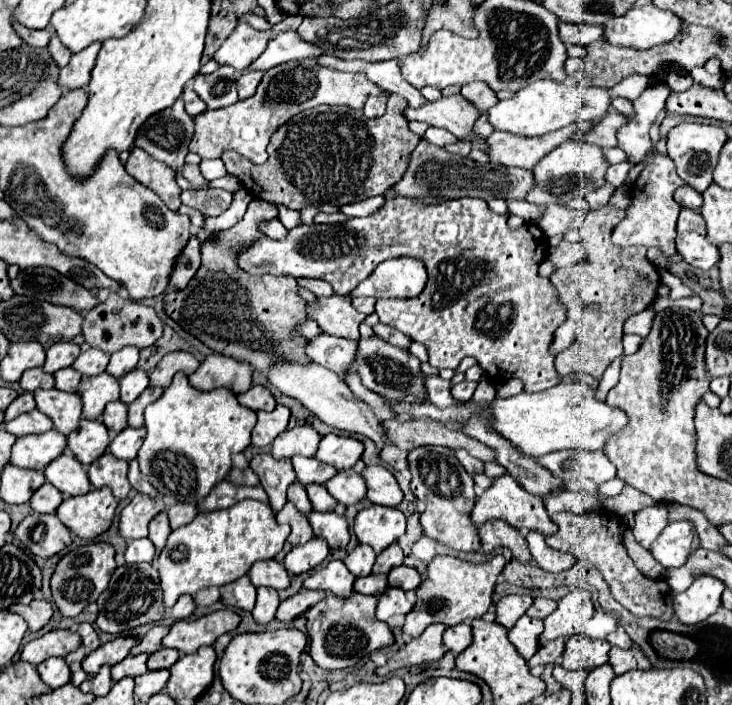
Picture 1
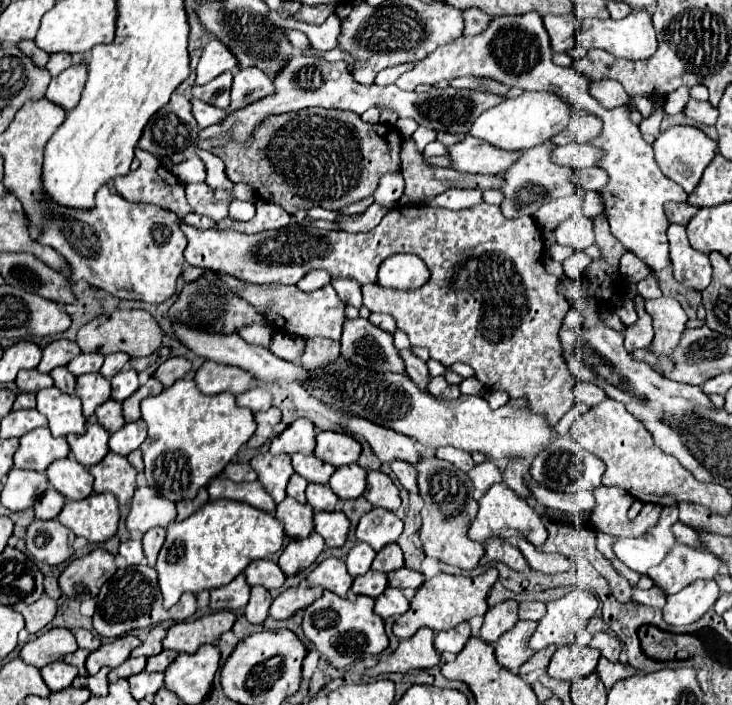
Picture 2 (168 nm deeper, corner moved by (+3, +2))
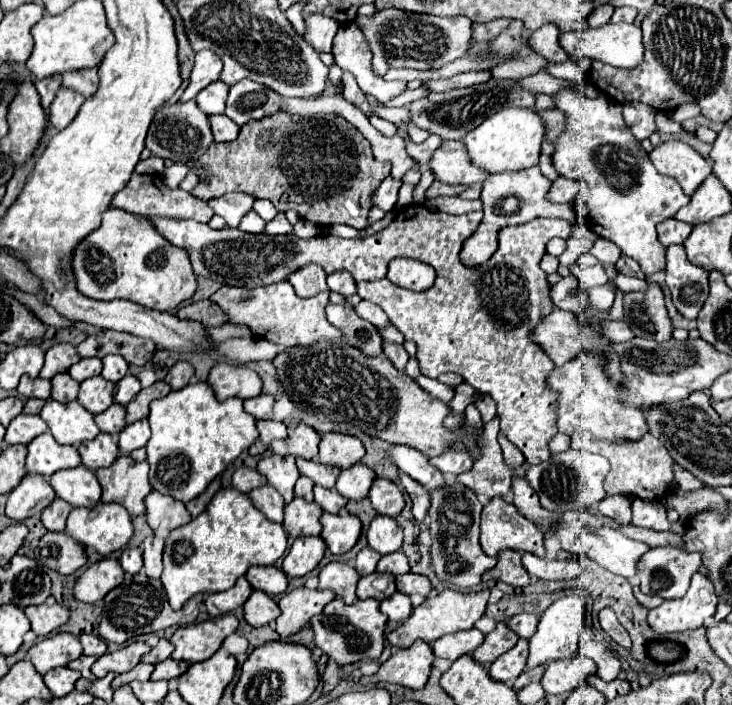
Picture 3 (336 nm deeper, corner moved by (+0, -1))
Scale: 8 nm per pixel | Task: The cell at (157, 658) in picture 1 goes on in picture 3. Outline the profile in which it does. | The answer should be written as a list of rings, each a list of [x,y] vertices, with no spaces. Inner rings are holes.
[[[166,658],[164,662],[156,664],[156,670],[152,672],[152,680],[172,680],[172,678],[184,674],[184,670],[188,670],[188,662]]]

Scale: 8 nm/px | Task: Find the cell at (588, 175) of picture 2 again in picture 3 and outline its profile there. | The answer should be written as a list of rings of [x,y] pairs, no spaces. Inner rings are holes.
[[[558,178],[552,182],[552,190],[550,190],[550,196],[552,202],[574,202],[576,196],[580,194],[582,190],[582,182],[578,180],[572,180],[572,178]]]

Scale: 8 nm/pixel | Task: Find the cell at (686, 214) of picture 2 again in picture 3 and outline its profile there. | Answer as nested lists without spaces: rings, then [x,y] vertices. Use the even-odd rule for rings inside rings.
[[[666,218],[664,222],[658,224],[658,236],[664,246],[670,244],[682,244],[692,232],[692,224],[676,220],[676,218]]]

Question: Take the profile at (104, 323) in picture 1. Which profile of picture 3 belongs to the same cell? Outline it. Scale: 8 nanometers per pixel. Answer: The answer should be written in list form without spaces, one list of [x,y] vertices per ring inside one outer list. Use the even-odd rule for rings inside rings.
[[[102,330],[98,334],[88,336],[82,344],[78,344],[78,354],[82,358],[88,358],[88,356],[104,358],[108,354],[120,354],[126,358],[128,364],[144,366],[156,354],[156,346],[128,332]]]

